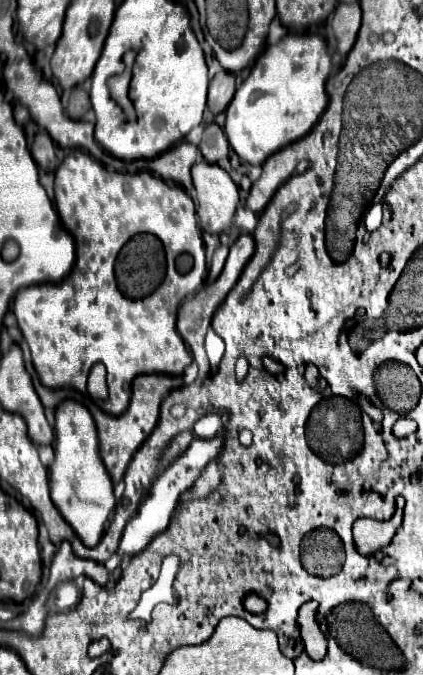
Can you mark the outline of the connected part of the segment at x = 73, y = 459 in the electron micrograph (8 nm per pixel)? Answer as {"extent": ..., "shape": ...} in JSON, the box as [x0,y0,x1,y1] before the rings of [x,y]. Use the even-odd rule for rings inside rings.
{"extent":[49,400,117,548],"shape":[[[65,400],[57,406],[55,412],[55,432],[57,432],[53,442],[55,460],[49,468],[51,500],[65,518],[65,522],[81,538],[81,542],[87,548],[93,548],[99,542],[105,524],[109,522],[117,504],[113,496],[113,482],[99,456],[99,438],[95,420],[83,404],[75,400]]]}

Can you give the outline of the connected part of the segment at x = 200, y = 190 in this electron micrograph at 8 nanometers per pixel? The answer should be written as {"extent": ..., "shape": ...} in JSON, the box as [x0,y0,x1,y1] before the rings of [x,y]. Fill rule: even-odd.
{"extent":[191,162,239,234],"shape":[[[199,162],[191,170],[197,192],[197,216],[201,230],[209,234],[223,234],[235,216],[239,204],[239,190],[231,176],[217,164]]]}

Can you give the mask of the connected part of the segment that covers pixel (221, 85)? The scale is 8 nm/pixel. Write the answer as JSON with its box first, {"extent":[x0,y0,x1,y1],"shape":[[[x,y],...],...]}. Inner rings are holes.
{"extent":[207,70,235,116],"shape":[[[223,70],[215,74],[215,78],[209,84],[209,96],[207,96],[207,108],[211,110],[211,114],[217,116],[219,112],[223,112],[233,100],[233,94],[235,94],[235,76]]]}

